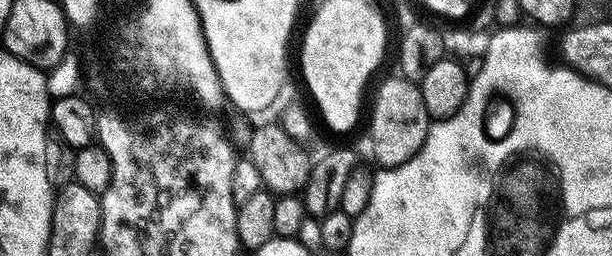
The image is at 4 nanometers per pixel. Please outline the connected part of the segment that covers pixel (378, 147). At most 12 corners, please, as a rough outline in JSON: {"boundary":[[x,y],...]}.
{"boundary":[[403,77],[376,91],[368,135],[381,168],[422,149],[430,120]]}

